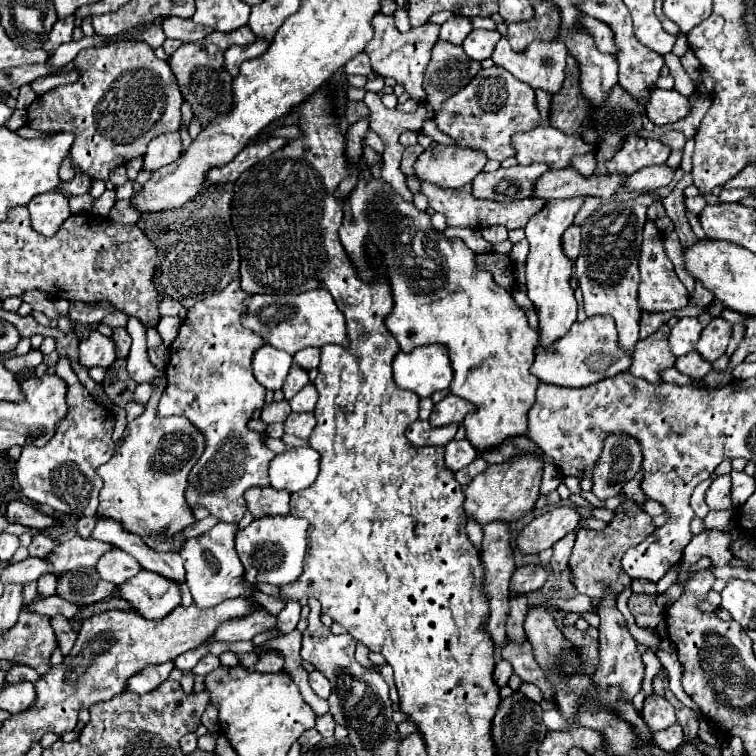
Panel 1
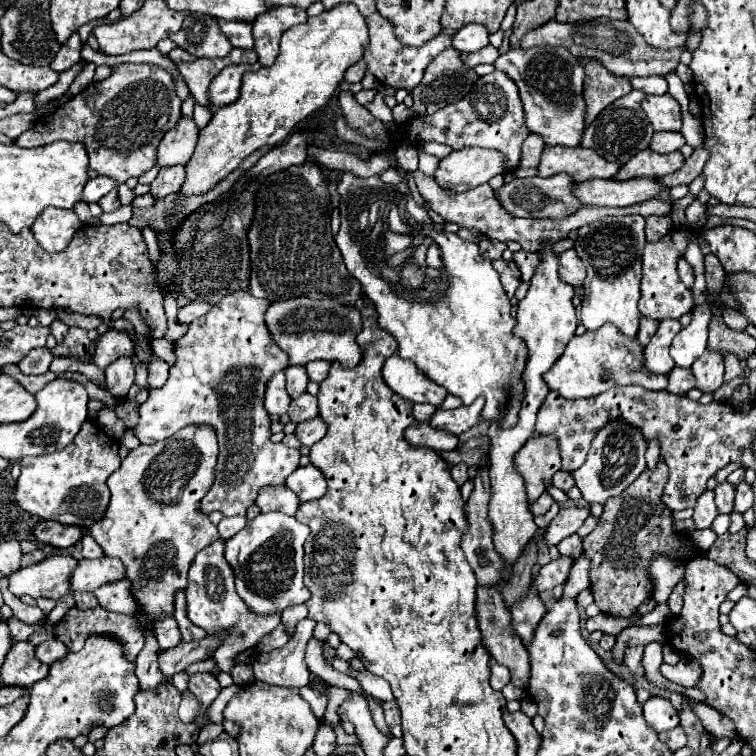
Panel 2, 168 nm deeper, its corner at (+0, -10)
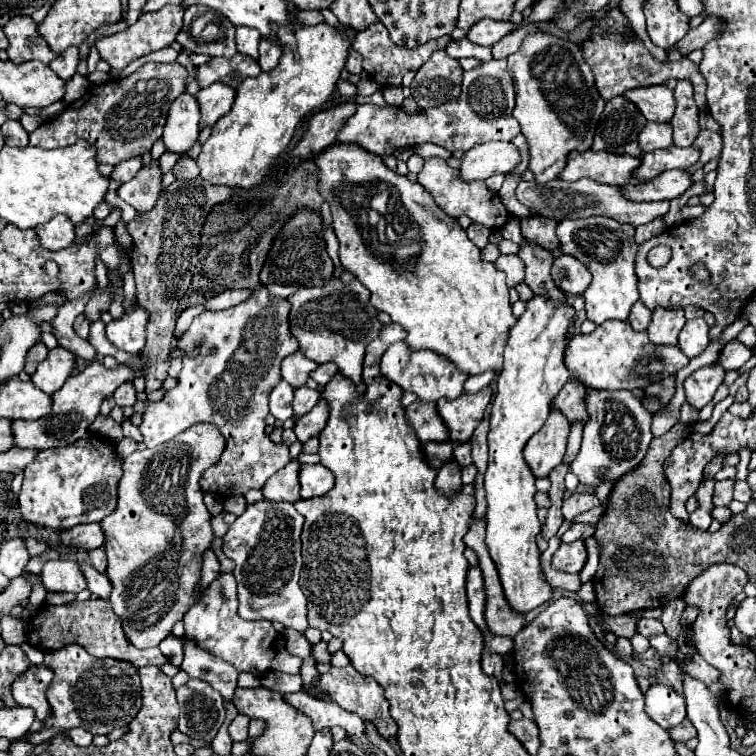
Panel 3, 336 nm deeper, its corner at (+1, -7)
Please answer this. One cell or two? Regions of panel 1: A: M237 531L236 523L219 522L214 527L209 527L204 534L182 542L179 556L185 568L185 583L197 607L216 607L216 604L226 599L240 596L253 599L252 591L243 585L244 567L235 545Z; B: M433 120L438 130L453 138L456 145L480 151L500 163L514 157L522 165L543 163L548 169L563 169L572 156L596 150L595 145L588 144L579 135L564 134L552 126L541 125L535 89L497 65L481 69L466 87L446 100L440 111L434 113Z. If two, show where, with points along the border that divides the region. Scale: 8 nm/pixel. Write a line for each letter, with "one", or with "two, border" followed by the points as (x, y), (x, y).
A: one
B: two, border (540, 125), (526, 131), (515, 132), (510, 137), (514, 156)

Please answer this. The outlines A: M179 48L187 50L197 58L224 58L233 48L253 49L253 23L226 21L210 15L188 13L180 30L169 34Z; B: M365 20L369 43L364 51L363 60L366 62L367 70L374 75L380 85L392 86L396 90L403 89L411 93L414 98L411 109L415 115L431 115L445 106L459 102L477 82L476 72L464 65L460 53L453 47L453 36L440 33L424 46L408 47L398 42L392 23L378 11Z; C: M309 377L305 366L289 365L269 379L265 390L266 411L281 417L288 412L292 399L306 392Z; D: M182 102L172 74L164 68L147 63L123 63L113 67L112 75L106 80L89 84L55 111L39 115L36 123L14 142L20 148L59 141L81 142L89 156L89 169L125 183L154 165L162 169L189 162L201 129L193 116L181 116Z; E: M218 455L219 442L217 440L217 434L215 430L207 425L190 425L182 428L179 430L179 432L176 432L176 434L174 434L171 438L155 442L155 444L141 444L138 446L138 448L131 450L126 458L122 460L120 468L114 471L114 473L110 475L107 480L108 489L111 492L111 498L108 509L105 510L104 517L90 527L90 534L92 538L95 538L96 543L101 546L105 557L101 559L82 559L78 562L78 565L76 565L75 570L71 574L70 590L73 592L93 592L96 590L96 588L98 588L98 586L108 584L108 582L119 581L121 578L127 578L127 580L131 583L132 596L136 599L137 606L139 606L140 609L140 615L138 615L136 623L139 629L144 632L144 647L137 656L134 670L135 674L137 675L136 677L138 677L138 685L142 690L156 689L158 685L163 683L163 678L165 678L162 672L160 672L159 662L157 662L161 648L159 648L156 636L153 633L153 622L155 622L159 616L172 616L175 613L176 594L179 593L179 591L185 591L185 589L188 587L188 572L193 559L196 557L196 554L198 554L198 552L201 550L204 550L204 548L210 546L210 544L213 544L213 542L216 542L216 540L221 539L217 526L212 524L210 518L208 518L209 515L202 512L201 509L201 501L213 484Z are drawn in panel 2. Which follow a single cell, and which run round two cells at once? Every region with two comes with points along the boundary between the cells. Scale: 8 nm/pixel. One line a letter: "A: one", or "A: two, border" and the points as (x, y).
A: two, border (218, 19), (219, 29), (233, 47)
B: two, border (452, 47), (446, 47), (425, 68), (422, 77), (411, 92)
C: two, border (285, 371), (285, 389), (293, 398)
D: two, border (181, 116), (157, 145), (156, 164)
E: two, border (105, 557), (116, 557), (124, 566), (125, 577)

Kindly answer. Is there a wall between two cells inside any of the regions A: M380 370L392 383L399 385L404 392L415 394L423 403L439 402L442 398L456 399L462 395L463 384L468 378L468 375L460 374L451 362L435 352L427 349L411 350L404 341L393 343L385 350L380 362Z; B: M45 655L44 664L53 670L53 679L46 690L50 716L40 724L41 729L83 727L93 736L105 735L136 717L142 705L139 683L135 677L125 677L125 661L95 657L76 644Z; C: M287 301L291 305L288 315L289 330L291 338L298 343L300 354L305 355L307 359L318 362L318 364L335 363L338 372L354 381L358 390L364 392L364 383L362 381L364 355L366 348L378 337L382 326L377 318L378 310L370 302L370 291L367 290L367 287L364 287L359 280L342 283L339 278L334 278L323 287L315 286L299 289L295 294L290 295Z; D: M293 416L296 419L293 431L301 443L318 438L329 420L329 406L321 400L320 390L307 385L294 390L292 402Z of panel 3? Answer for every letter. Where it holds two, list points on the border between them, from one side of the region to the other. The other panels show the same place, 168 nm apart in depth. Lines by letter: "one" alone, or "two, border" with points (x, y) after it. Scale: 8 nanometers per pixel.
A: one
B: one
C: one
D: two, border (320, 399), (307, 412), (295, 418)

